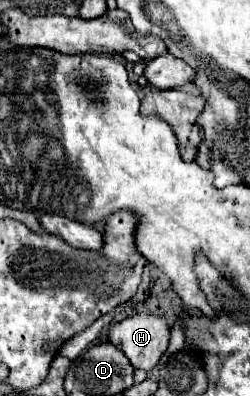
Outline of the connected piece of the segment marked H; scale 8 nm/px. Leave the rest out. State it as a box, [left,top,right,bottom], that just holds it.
[108,315,170,371]

